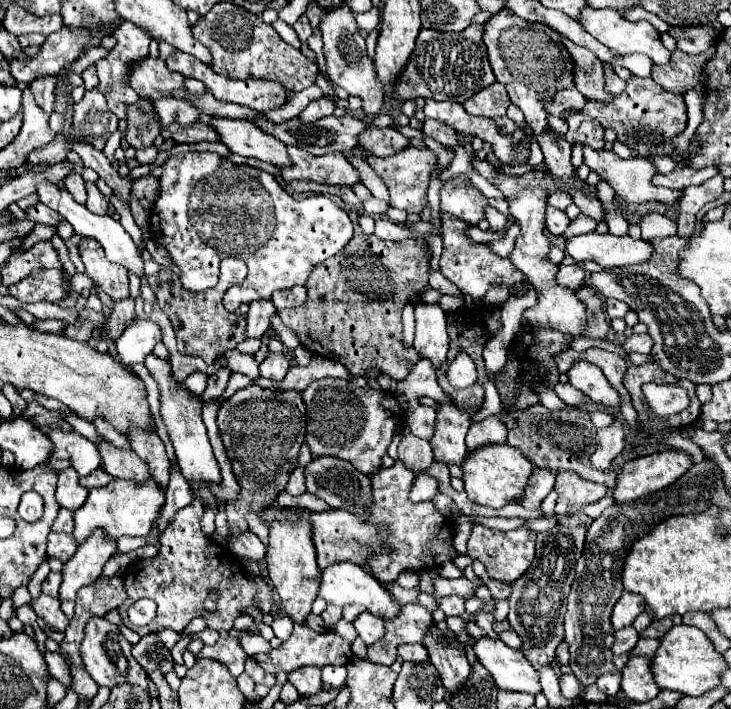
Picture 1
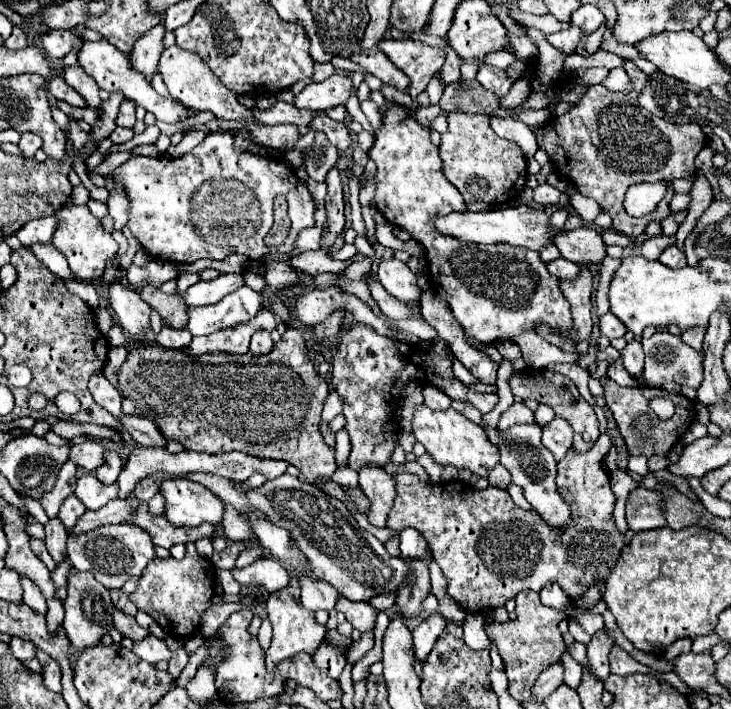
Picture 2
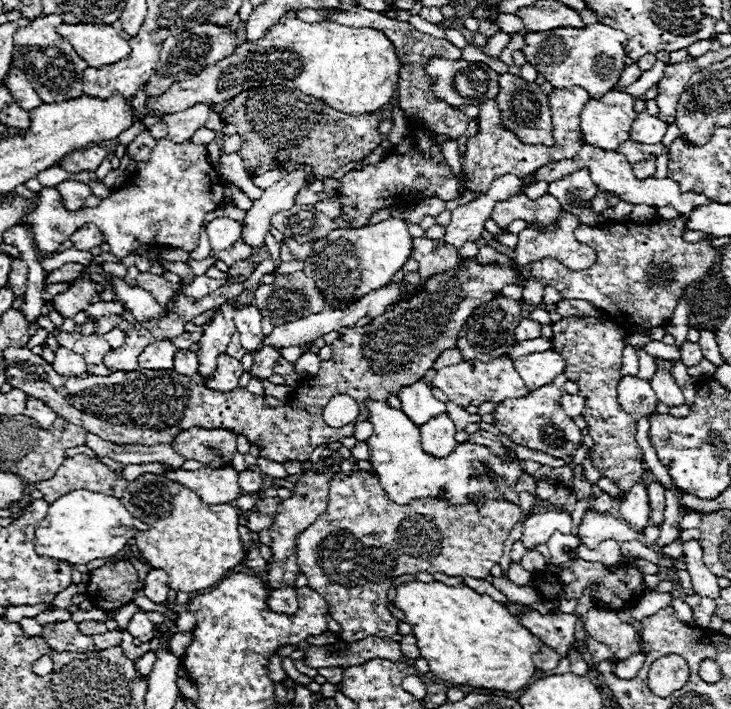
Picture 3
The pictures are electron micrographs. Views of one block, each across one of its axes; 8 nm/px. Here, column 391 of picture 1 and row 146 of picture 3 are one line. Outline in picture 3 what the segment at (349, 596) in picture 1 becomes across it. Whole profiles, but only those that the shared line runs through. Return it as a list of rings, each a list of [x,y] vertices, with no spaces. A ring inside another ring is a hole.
[[[608,90],[598,100],[588,100],[580,112],[580,132],[584,142],[602,150],[616,150],[626,142],[636,120],[636,100],[636,96],[616,90]]]

